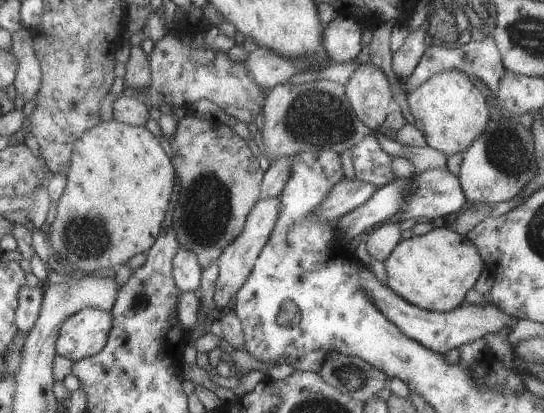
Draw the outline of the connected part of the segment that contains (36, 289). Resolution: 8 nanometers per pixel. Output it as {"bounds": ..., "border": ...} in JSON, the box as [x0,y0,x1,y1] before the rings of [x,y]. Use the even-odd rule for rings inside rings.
{"bounds":[16,284,44,334],"border":[[[23,284],[18,292],[18,306],[16,310],[16,324],[19,330],[28,334],[34,328],[40,315],[44,292],[39,285]]]}

